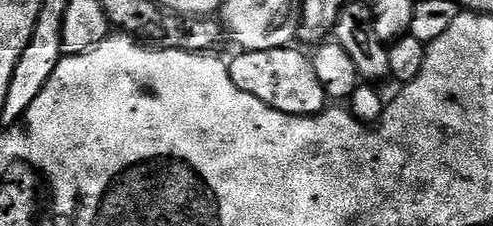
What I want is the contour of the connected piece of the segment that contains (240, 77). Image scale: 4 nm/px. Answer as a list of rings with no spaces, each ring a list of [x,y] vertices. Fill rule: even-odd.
[[[289,45],[285,48],[239,52],[239,55],[229,62],[233,84],[257,95],[266,106],[286,114],[296,114],[302,118],[320,114],[322,110],[328,109],[327,93],[325,88],[321,88],[321,80],[317,80],[317,72],[310,57],[295,49],[294,45]]]

